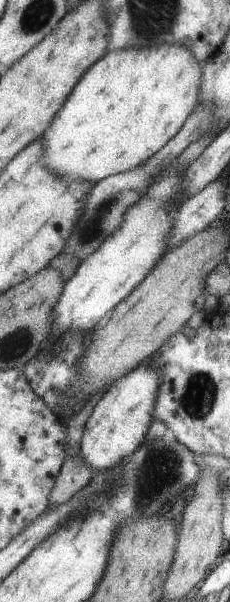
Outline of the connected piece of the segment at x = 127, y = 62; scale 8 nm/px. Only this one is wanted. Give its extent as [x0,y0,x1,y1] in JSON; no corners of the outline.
[43,45,204,182]

